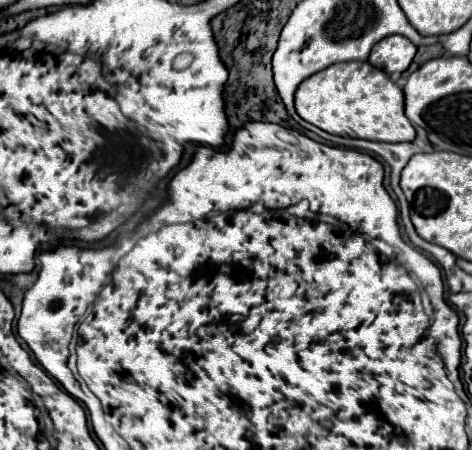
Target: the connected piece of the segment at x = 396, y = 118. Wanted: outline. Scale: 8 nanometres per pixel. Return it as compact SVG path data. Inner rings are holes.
M341 62L309 76L295 92L295 110L305 122L337 136L375 142L415 140L415 128L403 112L403 90L369 62Z

